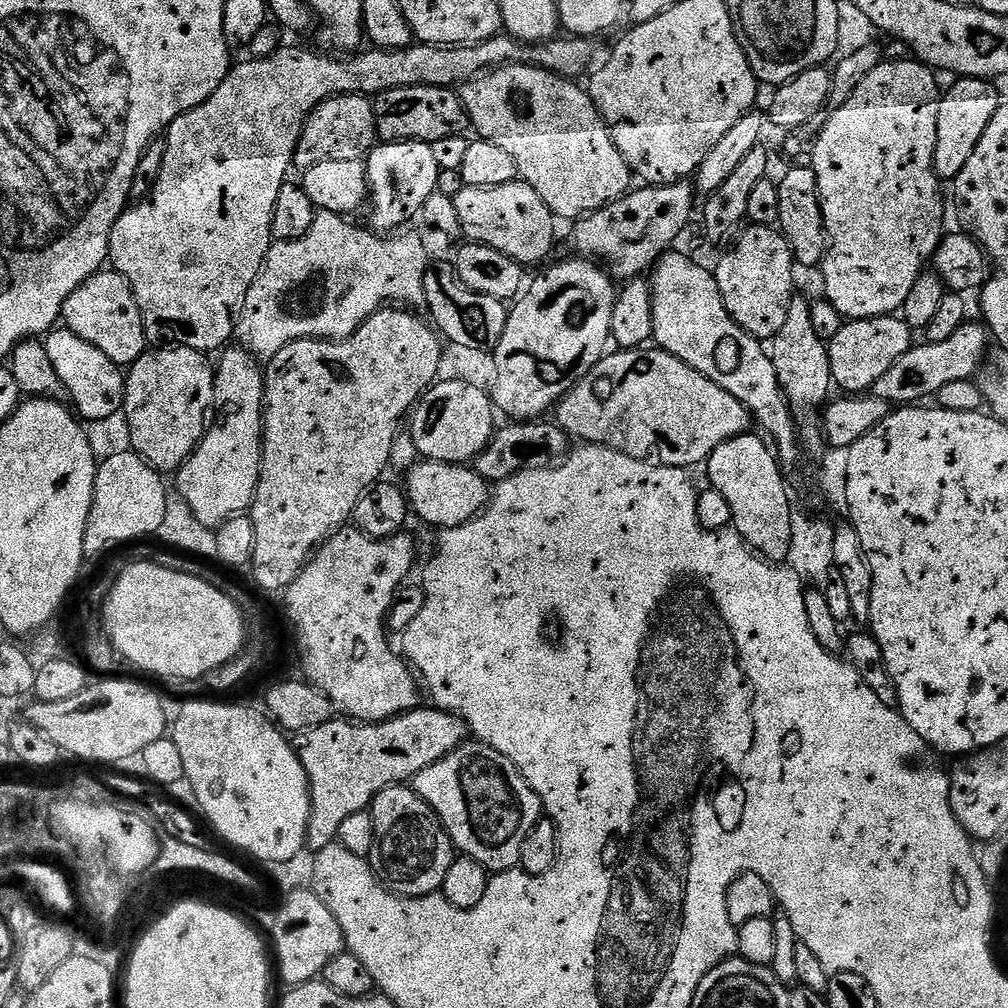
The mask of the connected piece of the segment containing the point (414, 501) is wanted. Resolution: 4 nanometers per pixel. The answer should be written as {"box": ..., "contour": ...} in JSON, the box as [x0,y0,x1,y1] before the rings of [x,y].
{"box":[402,459,489,530],"contour":[[[425,459],[419,463],[409,470],[408,481],[402,484],[415,519],[417,516],[422,523],[429,524],[435,530],[457,528],[470,522],[488,505],[489,481],[480,477],[475,467]]]}

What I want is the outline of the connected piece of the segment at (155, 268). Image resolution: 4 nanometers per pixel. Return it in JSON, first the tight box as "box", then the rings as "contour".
{"box":[108,34,592,354],"contour":[[[497,34],[490,37],[489,40],[483,40],[480,44],[421,44],[413,43],[402,50],[393,52],[381,52],[379,50],[357,51],[355,54],[345,55],[344,60],[336,61],[332,54],[320,52],[303,52],[300,48],[287,48],[281,46],[276,49],[274,54],[262,56],[259,58],[248,58],[245,64],[240,64],[229,71],[228,77],[210,94],[206,102],[202,102],[194,110],[190,110],[185,116],[180,116],[166,130],[166,137],[163,141],[164,157],[162,158],[162,170],[158,174],[156,184],[152,188],[152,193],[145,199],[133,203],[125,208],[124,213],[118,218],[114,230],[110,234],[110,246],[108,247],[108,260],[115,271],[122,273],[126,282],[134,290],[134,298],[140,307],[140,313],[144,319],[144,332],[148,335],[149,345],[152,346],[175,346],[178,348],[193,348],[205,354],[215,353],[223,349],[236,335],[236,324],[240,321],[243,313],[243,307],[246,304],[246,294],[253,286],[254,280],[258,278],[259,268],[263,266],[267,252],[274,243],[272,238],[272,215],[274,214],[274,202],[278,202],[278,190],[289,179],[288,167],[291,169],[294,164],[296,154],[296,144],[300,141],[300,135],[304,129],[304,121],[308,115],[315,110],[321,102],[329,100],[332,96],[341,94],[359,94],[369,98],[375,97],[381,92],[389,92],[395,88],[409,88],[425,84],[435,88],[452,88],[453,86],[463,86],[469,82],[475,81],[481,74],[489,70],[495,70],[504,67],[506,64],[530,64],[533,68],[541,68],[547,72],[552,72],[555,76],[565,78],[580,78],[584,71],[589,71],[588,63],[592,60],[591,39],[582,36],[573,36],[571,38],[553,38],[551,40],[541,40],[538,44],[526,44],[515,40],[513,36],[507,34]]]}

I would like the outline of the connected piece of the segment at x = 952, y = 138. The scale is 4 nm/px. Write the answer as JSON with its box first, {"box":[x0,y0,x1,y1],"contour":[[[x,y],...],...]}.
{"box":[934,78,1002,182],"contour":[[[960,78],[952,89],[945,91],[940,98],[938,110],[938,142],[934,146],[934,170],[941,181],[951,182],[958,174],[962,174],[962,166],[974,154],[974,146],[978,146],[978,138],[986,134],[986,126],[990,126],[990,118],[999,110],[1002,97],[996,93],[996,84],[987,80],[970,80]]]}

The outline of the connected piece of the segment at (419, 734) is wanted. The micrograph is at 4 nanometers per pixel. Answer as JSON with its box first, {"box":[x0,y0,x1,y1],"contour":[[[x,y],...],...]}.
{"box":[298,706,468,854],"contour":[[[417,706],[379,724],[333,718],[303,733],[298,751],[312,795],[307,851],[315,854],[337,843],[336,835],[344,819],[371,809],[372,799],[382,790],[415,781],[426,766],[446,758],[448,752],[465,743],[467,732],[468,723],[462,718],[441,708]]]}

